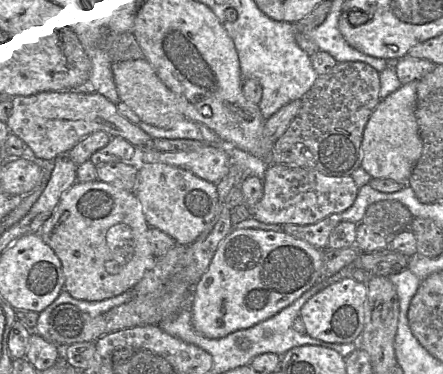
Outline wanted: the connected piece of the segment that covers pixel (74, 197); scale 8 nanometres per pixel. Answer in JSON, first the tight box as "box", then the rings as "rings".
{"box":[38,180,155,301],"rings":[[[99,180],[86,183],[77,181],[62,196],[38,234],[61,261],[64,290],[78,300],[103,301],[132,290],[145,272],[152,268],[155,256],[147,238],[149,227],[135,193]]]}

